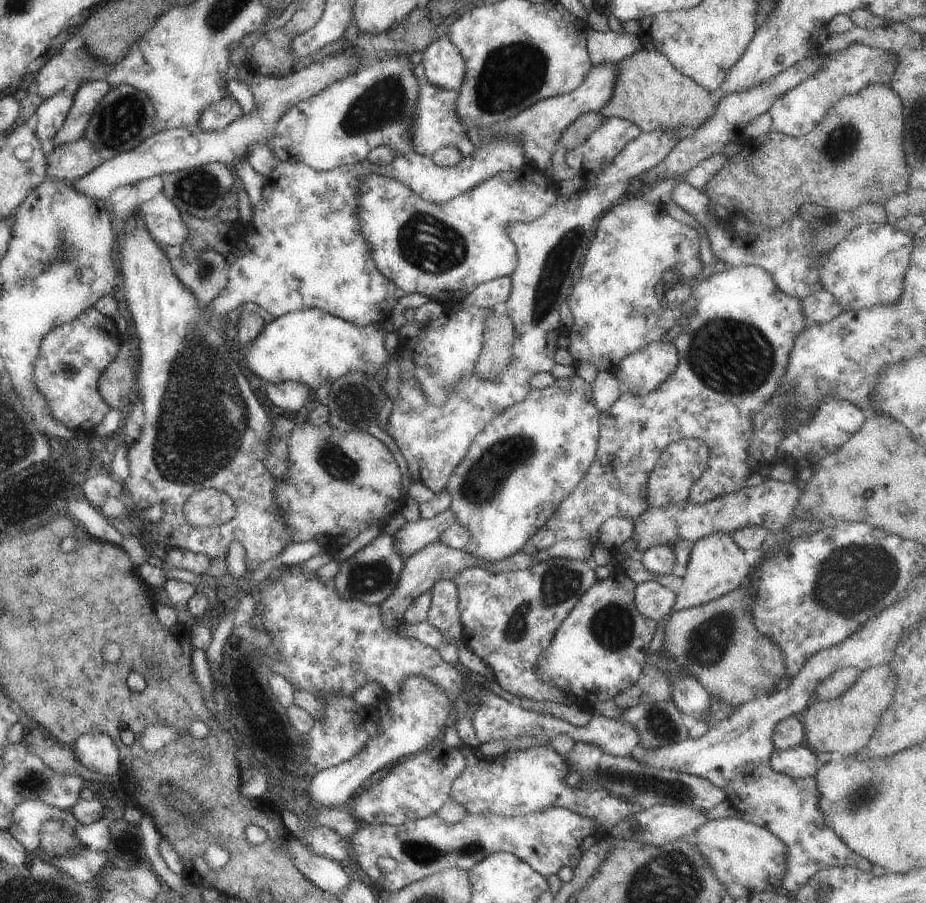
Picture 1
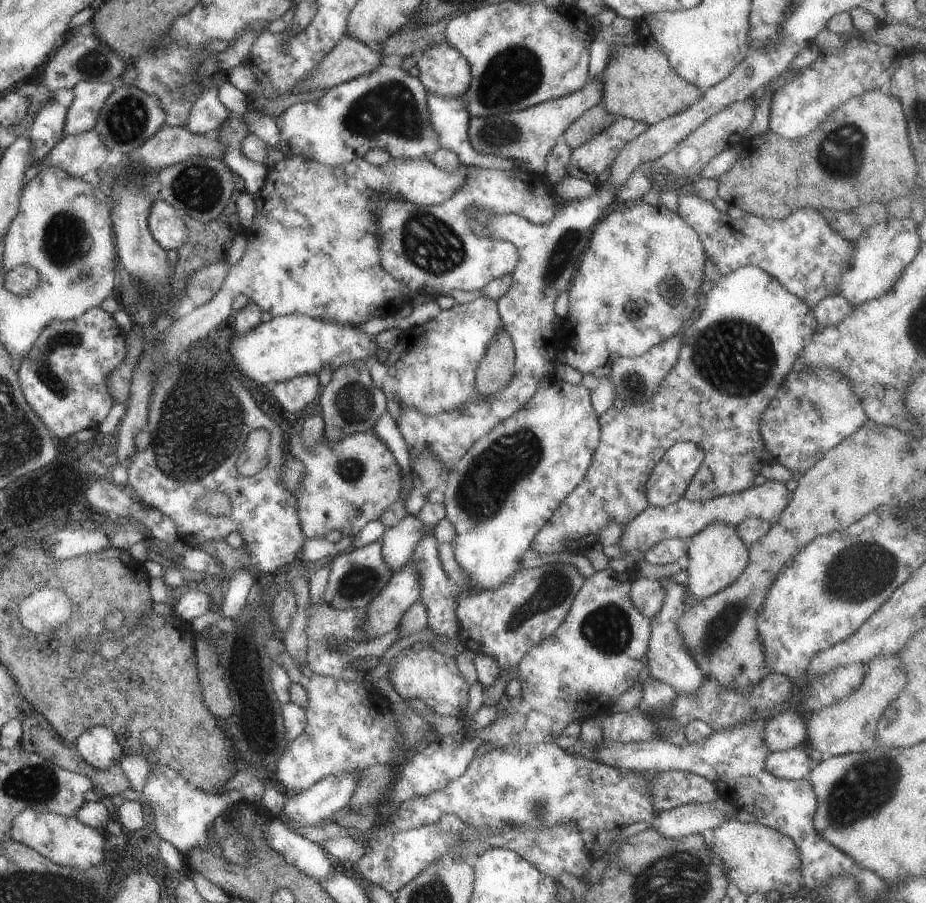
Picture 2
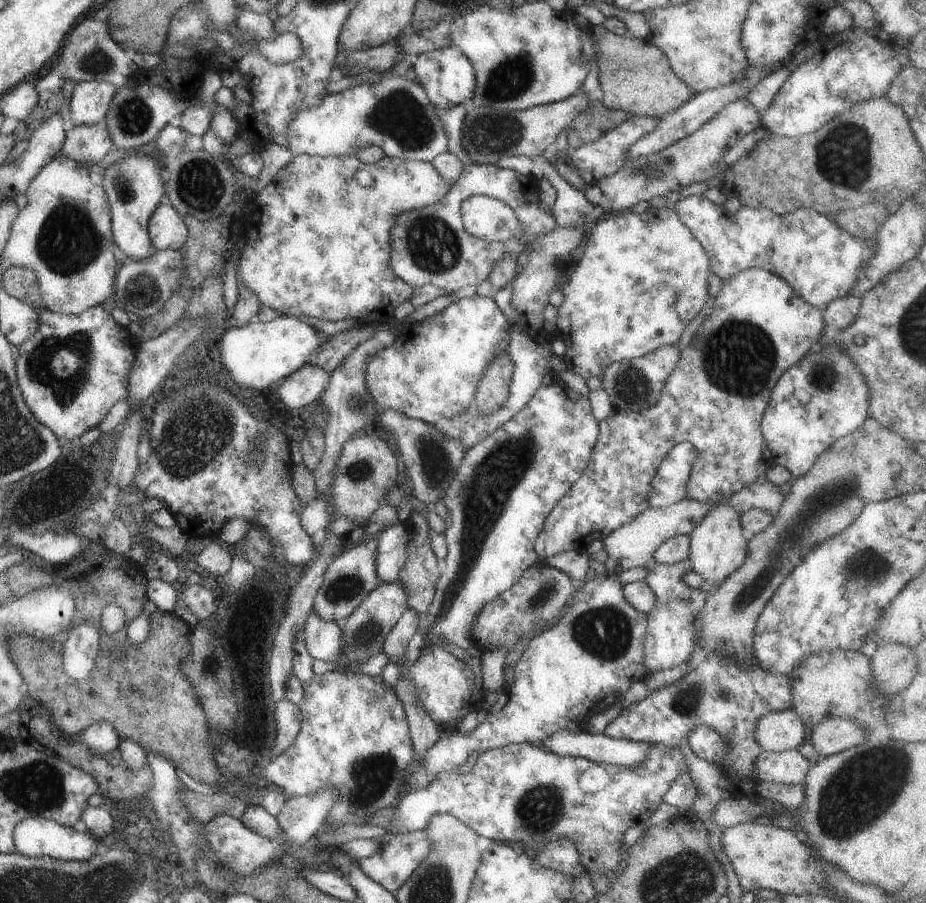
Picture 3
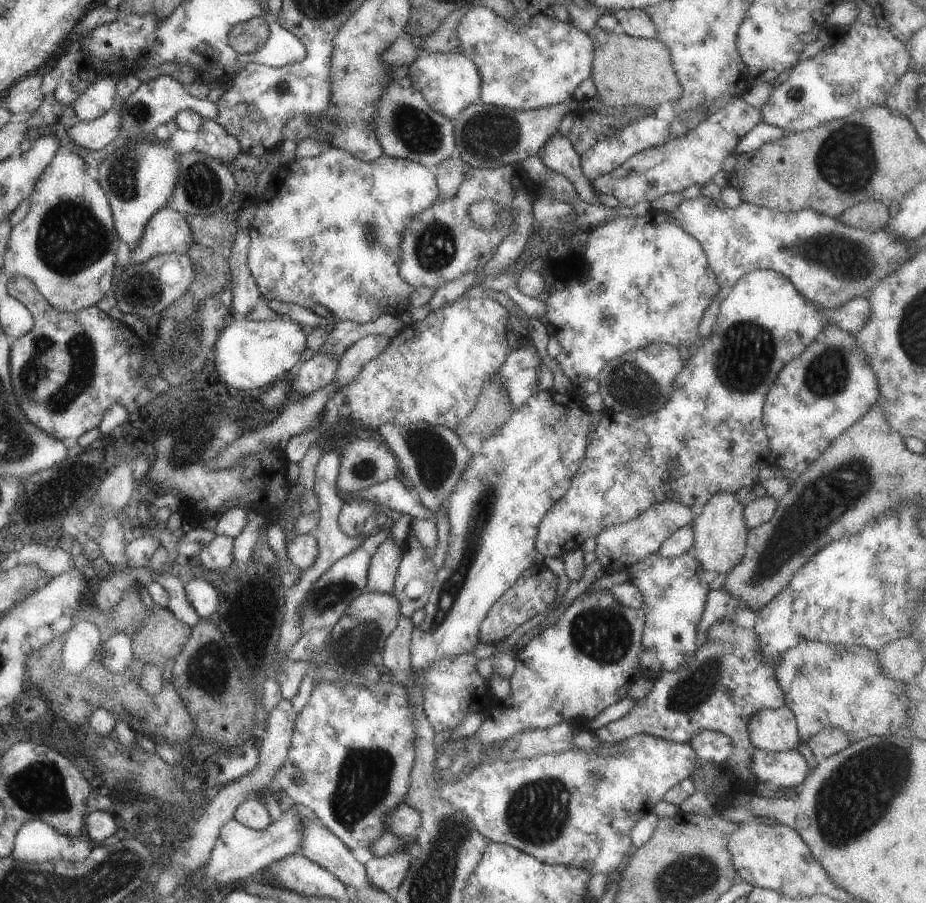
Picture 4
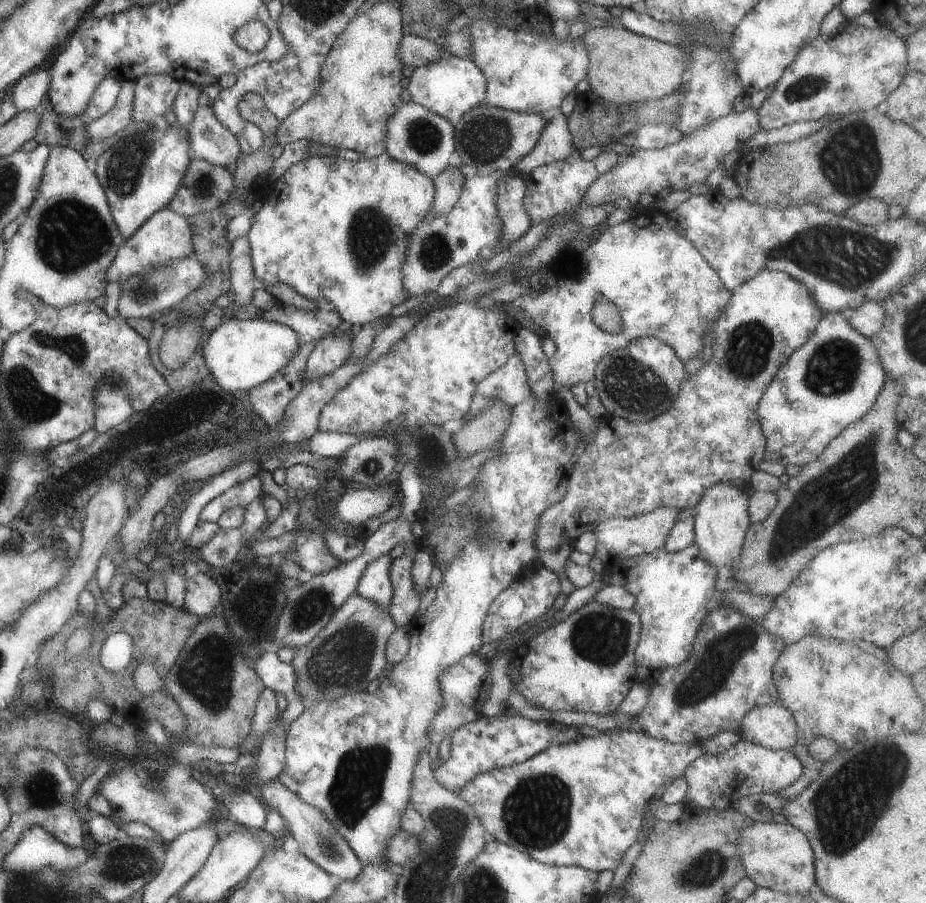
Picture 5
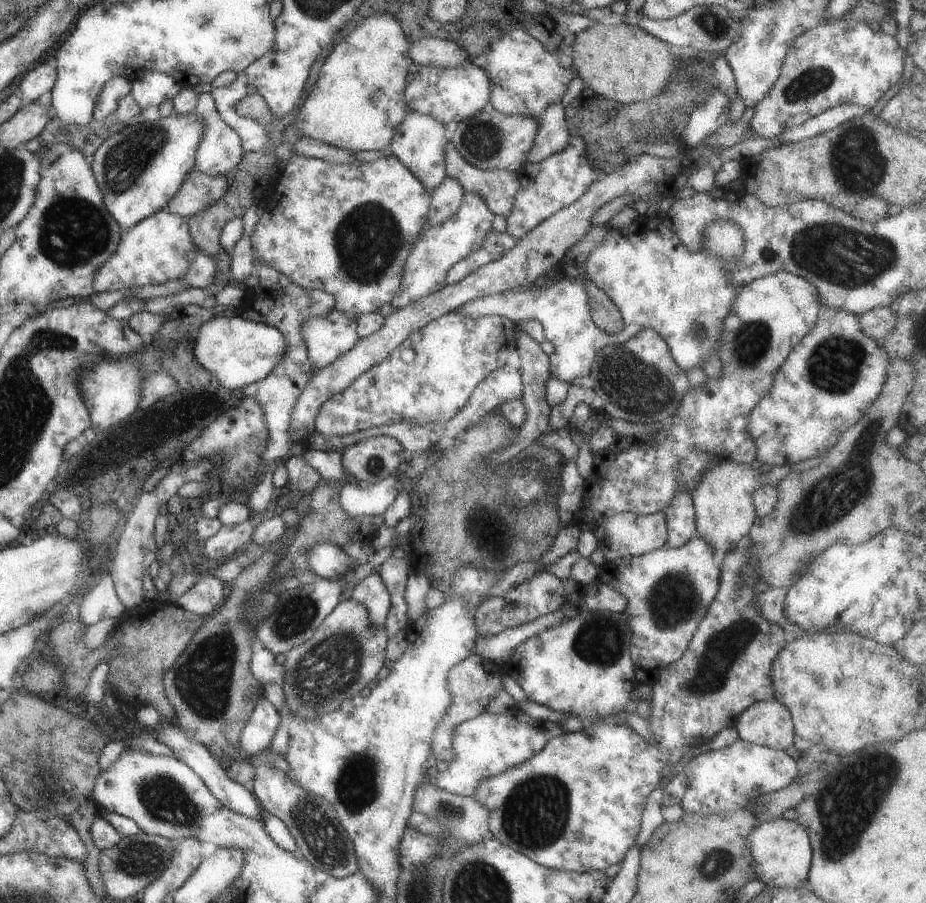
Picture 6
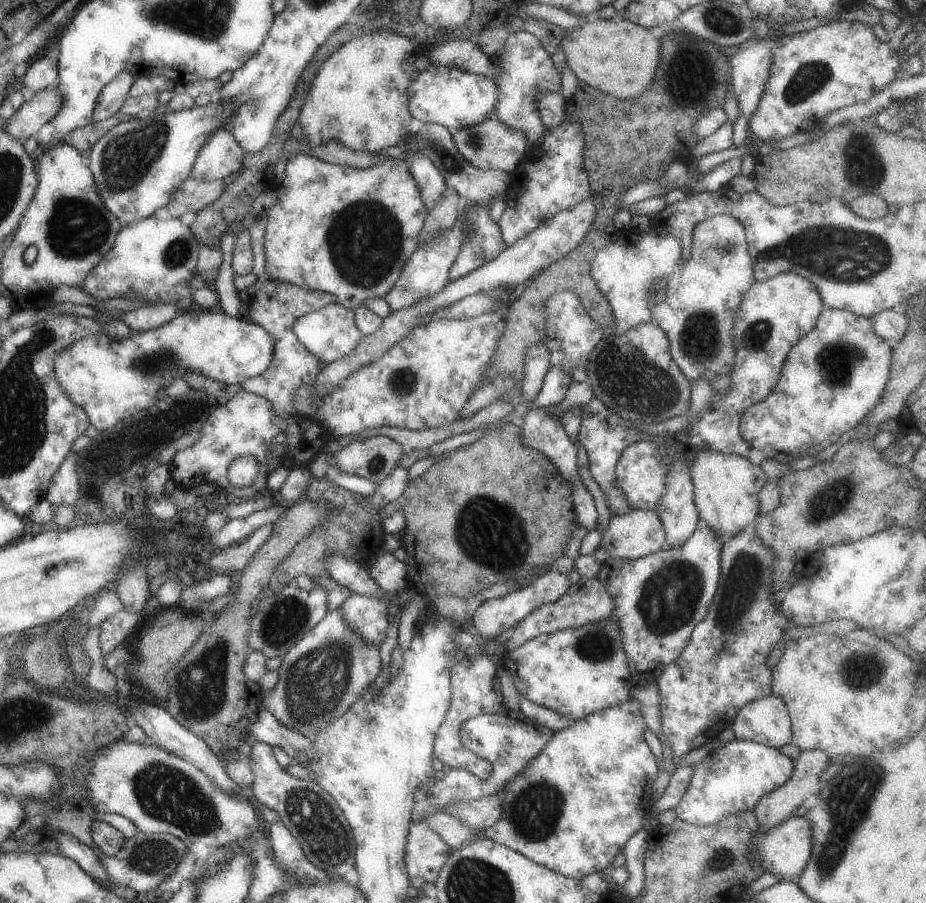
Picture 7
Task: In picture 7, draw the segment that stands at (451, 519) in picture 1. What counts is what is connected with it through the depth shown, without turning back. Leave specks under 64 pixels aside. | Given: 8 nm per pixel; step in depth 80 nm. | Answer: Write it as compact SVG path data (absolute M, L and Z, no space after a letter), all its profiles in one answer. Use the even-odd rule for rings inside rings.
M351 593L339 606L349 628L365 642L380 646L387 630L387 602L383 596Z

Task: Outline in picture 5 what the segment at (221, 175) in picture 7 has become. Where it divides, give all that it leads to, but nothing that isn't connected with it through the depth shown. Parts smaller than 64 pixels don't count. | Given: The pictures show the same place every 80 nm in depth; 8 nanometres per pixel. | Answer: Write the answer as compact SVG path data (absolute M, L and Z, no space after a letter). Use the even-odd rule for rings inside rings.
M203 92L199 93L197 104L186 126L190 156L213 166L231 169L241 153L237 139L219 124L210 107L212 102Z

